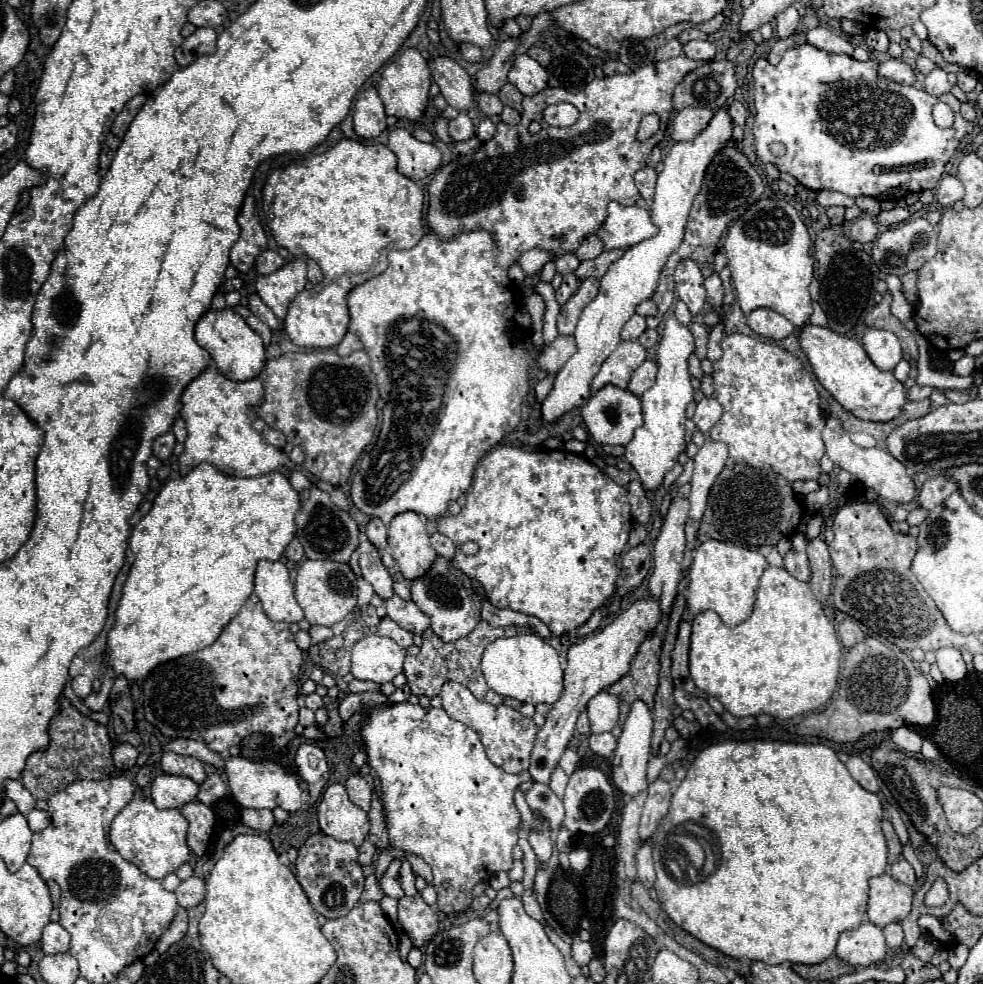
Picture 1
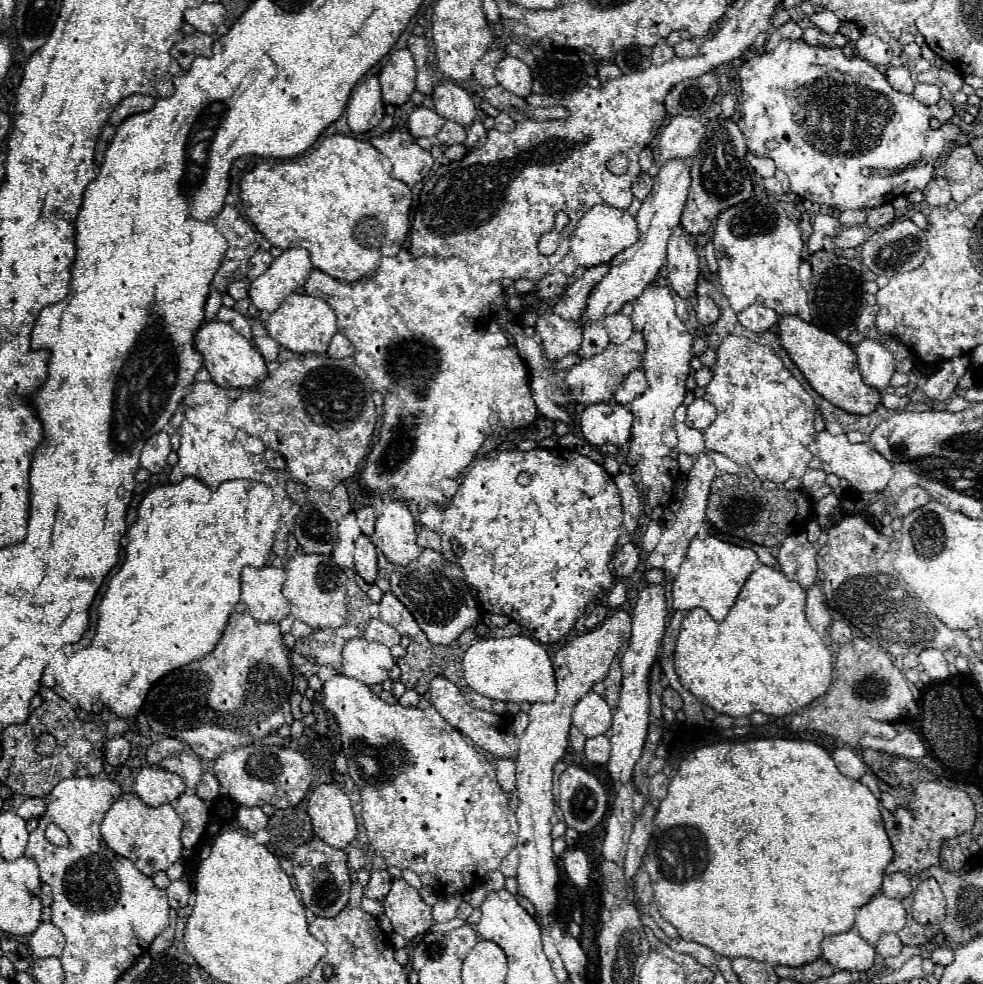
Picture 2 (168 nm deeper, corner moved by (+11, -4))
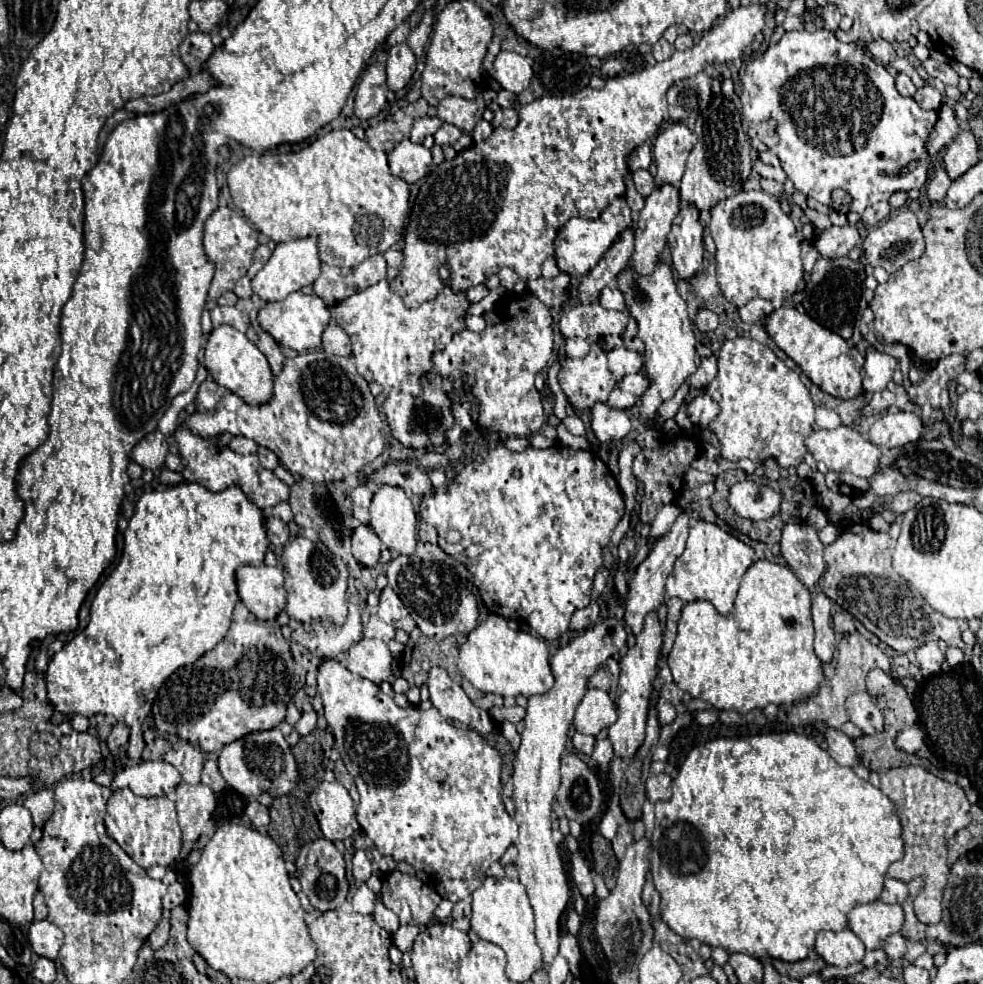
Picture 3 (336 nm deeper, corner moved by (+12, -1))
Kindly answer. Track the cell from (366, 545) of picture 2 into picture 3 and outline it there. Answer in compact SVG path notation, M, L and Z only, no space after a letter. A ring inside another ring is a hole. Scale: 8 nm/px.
M360 524L352 534L352 554L354 554L354 558L364 566L374 568L378 564L380 550L382 550L382 544L380 544L380 538L376 536L376 532L372 532L370 526Z

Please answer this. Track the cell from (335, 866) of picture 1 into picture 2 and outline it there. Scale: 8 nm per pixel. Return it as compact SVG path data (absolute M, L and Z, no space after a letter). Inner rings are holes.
M311 839L295 849L293 865L293 877L305 909L317 917L335 917L345 909L351 889L351 871L347 865L347 853L343 849L331 847L321 839Z

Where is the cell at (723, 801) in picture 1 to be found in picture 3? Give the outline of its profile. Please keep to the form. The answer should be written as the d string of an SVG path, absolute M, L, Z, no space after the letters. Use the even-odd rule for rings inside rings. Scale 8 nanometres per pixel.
M774 732L734 738L717 738L696 746L686 756L676 780L672 782L672 798L668 802L656 802L656 828L652 836L652 858L650 872L656 890L660 892L662 920L680 936L688 940L698 940L712 948L720 946L728 954L744 952L756 958L770 956L786 962L798 962L808 956L814 948L816 932L820 930L844 930L848 912L858 904L874 902L886 878L886 870L892 862L904 856L902 842L902 824L896 810L896 804L882 794L880 788L872 786L868 780L862 780L854 774L852 768L836 764L826 750L822 750L810 736L796 732Z

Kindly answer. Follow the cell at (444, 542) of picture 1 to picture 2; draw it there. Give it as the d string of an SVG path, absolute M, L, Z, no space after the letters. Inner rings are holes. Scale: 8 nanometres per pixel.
M421 529L419 537L417 537L417 543L421 549L433 549L433 551L441 551L441 543L439 543L439 535L435 535L433 531L429 529Z

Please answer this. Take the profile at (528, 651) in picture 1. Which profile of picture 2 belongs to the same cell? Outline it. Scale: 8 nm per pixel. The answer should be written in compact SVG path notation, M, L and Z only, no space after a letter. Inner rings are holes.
M525 635L477 641L463 657L463 671L469 687L491 699L505 703L547 703L555 699L555 675L547 651Z

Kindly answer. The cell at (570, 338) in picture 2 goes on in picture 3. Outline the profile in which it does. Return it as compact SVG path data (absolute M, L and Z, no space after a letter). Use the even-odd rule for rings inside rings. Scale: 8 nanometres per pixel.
M598 302L578 304L566 310L558 322L564 338L588 338L588 336L606 336L622 334L628 324L628 314L620 310L606 310Z

